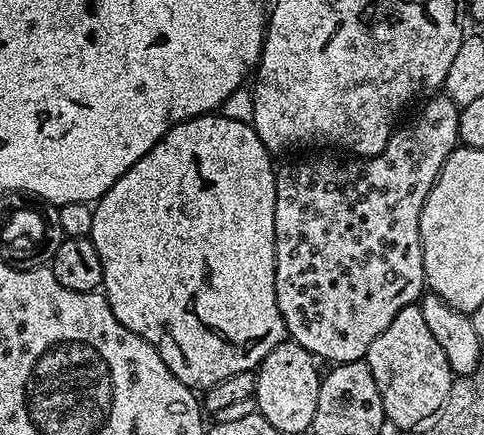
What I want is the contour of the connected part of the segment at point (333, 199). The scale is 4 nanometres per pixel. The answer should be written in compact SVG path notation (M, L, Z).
M445 93L428 98L427 103L419 111L416 119L407 124L396 126L389 137L385 149L379 155L370 157L347 157L344 163L339 159L307 159L304 163L291 163L288 167L280 166L275 176L275 288L277 289L277 309L281 309L281 317L287 326L288 336L310 351L316 360L328 359L328 364L358 363L366 360L369 345L385 333L385 329L393 322L393 317L401 313L401 309L418 304L425 291L427 278L423 264L421 249L421 209L445 165L459 143L459 112L454 101Z

